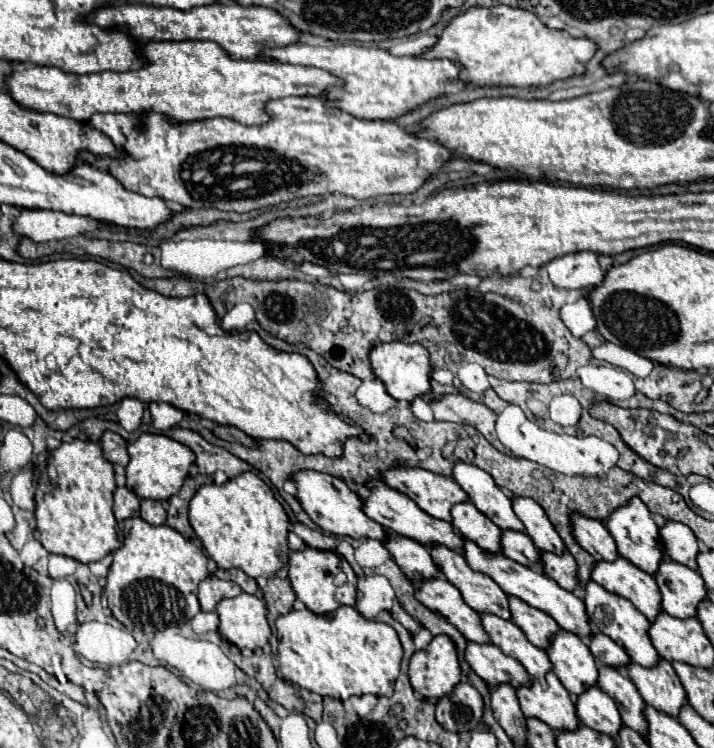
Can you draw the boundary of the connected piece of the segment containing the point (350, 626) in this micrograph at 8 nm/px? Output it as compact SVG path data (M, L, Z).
M339 606L329 614L315 614L307 608L291 610L279 616L275 626L279 640L277 675L281 678L337 700L361 694L391 696L403 650L389 624L367 620L351 606Z

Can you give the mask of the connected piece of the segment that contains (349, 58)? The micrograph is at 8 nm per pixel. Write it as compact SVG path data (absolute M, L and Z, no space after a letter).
M289 44L281 48L265 50L265 56L271 56L279 62L315 66L327 70L347 84L343 88L333 88L327 92L329 106L339 106L357 118L367 120L395 120L409 114L411 110L441 98L445 86L459 80L461 68L451 60L427 60L421 56L393 56L383 48L365 48L355 44L343 44L335 48L307 46L307 44Z

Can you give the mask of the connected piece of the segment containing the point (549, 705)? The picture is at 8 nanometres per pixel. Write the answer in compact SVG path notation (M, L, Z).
M553 672L547 674L545 682L547 686L533 680L531 688L517 688L523 714L543 720L555 732L575 732L575 728L579 728L579 718L575 716L575 700Z

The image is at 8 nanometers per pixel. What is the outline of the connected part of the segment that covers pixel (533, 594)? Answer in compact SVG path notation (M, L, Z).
M465 540L465 560L473 570L479 570L483 574L489 574L505 594L509 596L517 596L523 602L527 602L529 606L547 612L549 616L553 616L557 620L557 624L565 630L565 632L573 632L581 638L591 638L593 630L591 630L591 622L587 616L587 610L583 608L583 600L577 598L575 594L563 590L555 580L551 580L549 576L535 572L533 568L527 568L523 564L517 564L513 560L507 560L507 556L503 554L487 554L483 552L477 544L473 544L471 540Z

